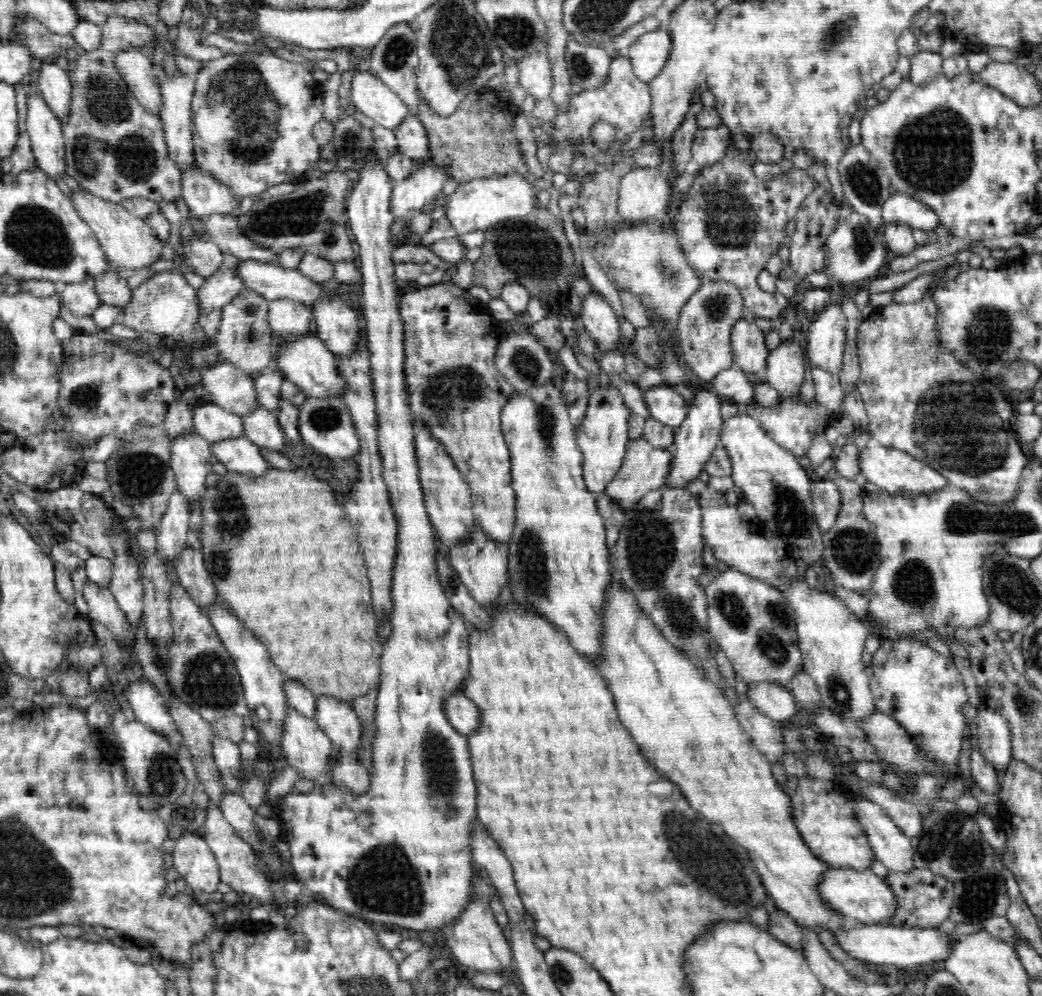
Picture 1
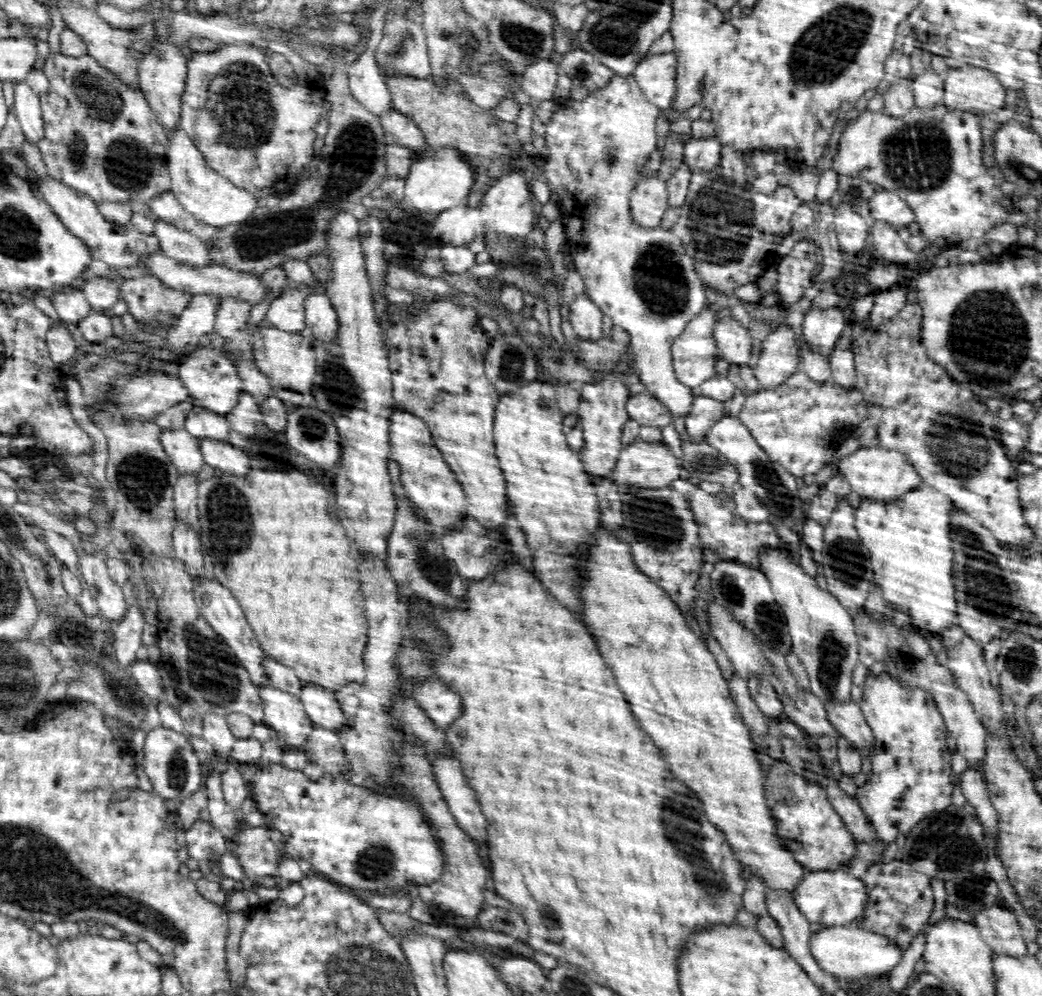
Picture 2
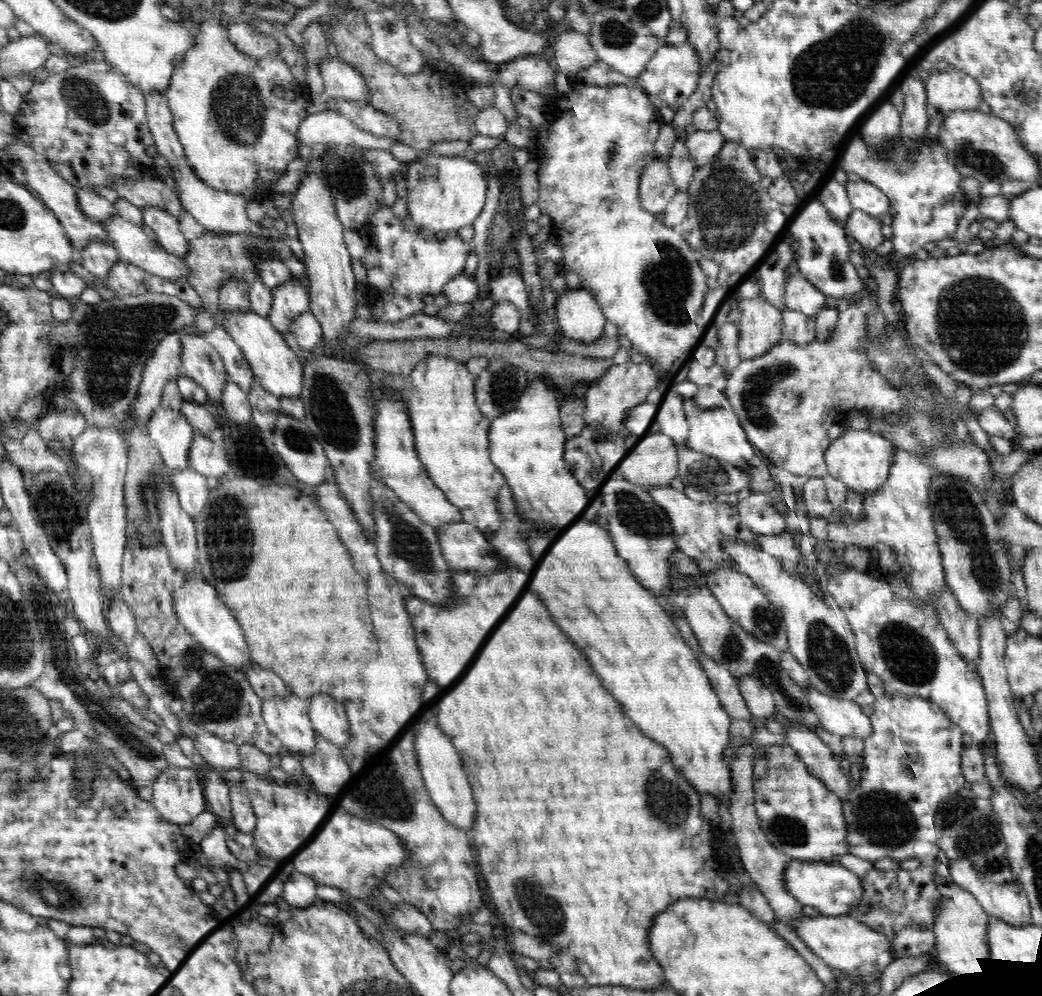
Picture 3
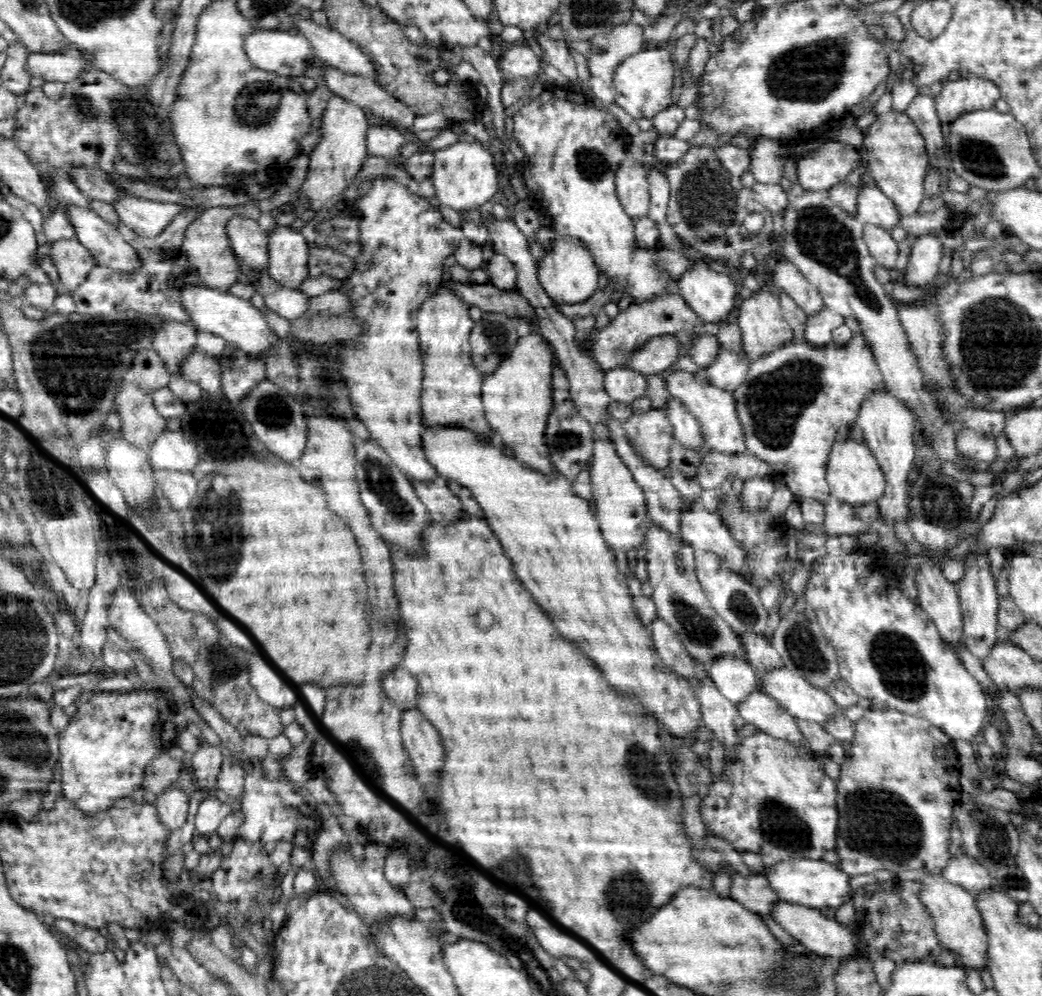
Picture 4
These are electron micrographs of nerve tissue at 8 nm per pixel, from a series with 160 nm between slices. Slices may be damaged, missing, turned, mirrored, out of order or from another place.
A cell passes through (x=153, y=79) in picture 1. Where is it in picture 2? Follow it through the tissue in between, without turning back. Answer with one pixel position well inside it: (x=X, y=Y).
(x=110, y=46)

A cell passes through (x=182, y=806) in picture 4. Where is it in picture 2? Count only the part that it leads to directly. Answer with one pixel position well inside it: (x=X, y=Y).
(x=174, y=771)

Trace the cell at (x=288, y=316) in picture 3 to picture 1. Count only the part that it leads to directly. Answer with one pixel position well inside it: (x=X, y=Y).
(x=290, y=320)

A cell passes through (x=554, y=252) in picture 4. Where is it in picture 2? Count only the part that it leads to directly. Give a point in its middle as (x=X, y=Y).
(x=588, y=322)

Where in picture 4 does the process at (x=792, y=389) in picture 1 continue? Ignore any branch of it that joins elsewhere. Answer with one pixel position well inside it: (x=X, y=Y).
(x=763, y=327)

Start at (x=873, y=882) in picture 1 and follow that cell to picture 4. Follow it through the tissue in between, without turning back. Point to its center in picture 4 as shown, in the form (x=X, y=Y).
(x=815, y=884)

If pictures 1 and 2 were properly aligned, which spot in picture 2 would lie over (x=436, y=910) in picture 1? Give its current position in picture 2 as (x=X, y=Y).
(x=428, y=890)

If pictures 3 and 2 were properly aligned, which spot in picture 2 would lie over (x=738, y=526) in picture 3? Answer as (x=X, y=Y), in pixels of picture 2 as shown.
(x=737, y=519)

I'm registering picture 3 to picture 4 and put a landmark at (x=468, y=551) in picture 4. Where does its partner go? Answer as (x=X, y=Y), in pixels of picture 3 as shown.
(x=476, y=572)

